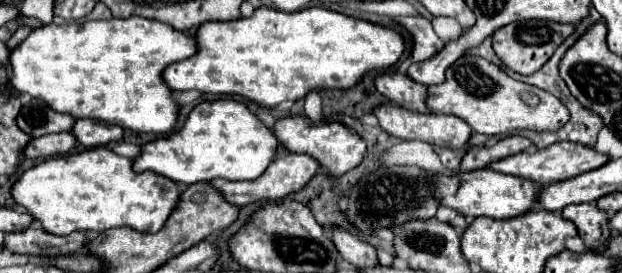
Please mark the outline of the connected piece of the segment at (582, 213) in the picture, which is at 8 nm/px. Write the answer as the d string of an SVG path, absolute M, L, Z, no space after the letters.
M594 203L568 205L568 207L562 209L562 215L576 225L578 235L582 237L582 241L588 249L594 251L604 243L606 213L600 211Z

